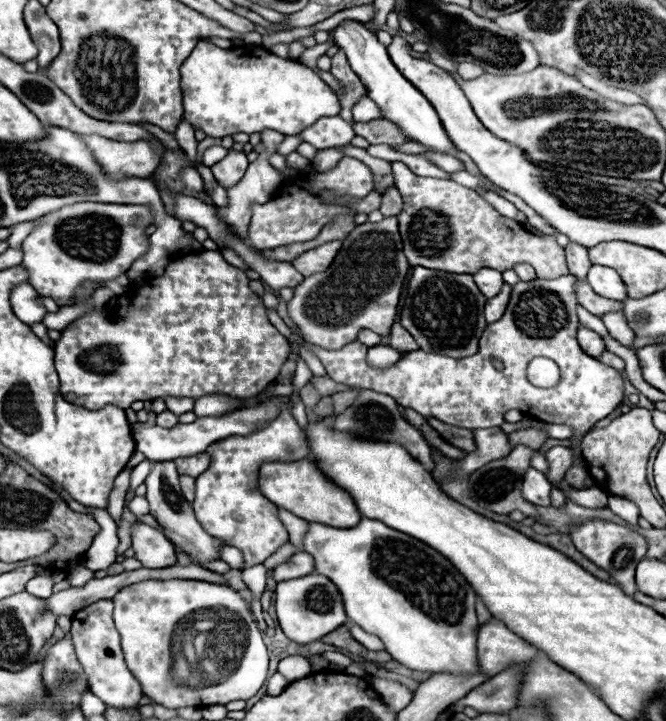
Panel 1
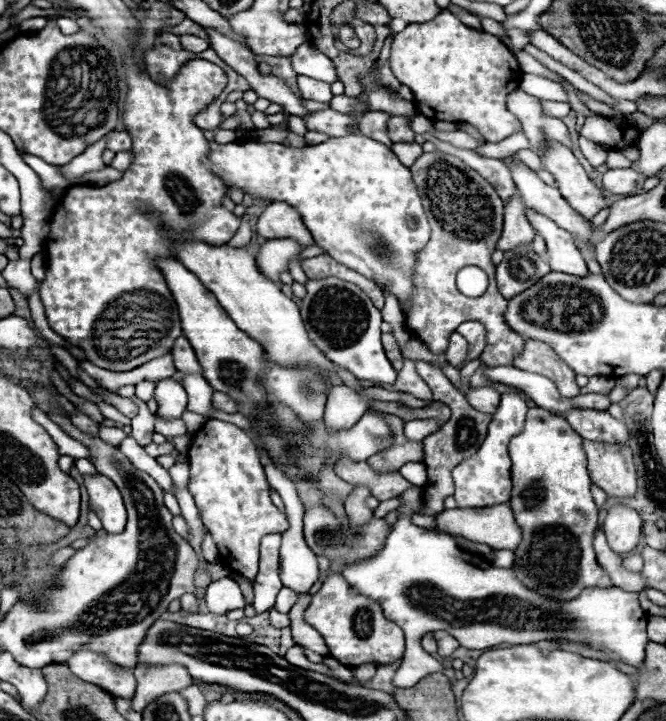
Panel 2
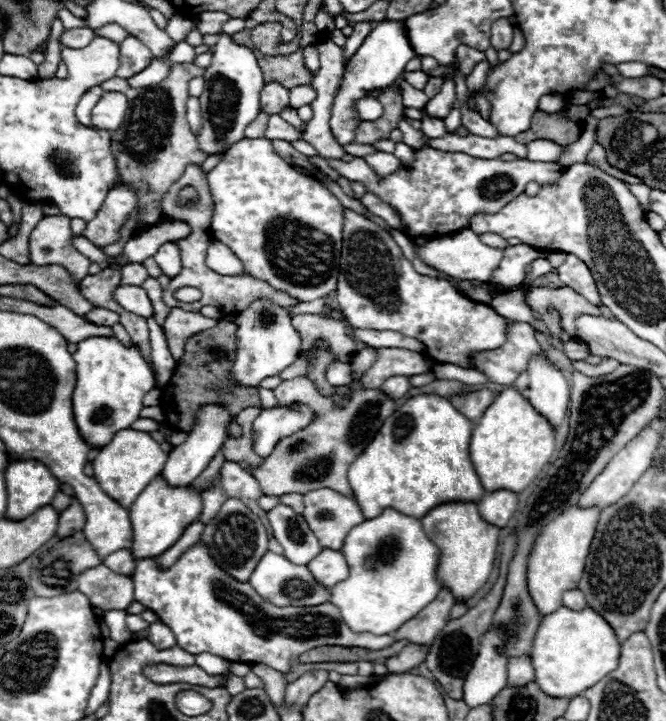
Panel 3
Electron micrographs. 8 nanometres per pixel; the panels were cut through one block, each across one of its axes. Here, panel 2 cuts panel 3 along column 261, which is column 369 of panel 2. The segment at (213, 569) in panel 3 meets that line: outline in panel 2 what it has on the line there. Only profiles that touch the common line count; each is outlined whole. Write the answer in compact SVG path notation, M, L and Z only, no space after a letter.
M340 572L330 574L322 588L312 596L304 620L314 626L326 640L330 656L346 666L360 664L392 664L404 654L404 630L384 618L380 604L364 594L358 594Z

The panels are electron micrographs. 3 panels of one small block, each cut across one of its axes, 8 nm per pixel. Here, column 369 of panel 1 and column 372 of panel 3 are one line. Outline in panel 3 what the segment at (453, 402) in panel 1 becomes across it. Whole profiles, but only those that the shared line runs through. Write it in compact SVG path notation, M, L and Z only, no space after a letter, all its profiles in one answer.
M378 348L374 364L362 374L360 382L364 388L376 390L390 376L414 376L426 372L432 372L432 368L428 368L424 354L404 348Z

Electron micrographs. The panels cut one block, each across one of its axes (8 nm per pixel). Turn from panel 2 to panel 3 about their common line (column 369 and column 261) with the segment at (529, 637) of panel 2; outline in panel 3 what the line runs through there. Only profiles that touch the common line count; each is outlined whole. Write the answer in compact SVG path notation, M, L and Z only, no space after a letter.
M266 552L262 556L260 564L254 568L250 576L250 584L260 596L264 596L264 600L276 606L318 606L318 604L330 602L330 596L332 596L330 588L324 588L314 580L308 566L292 564L288 558L274 552Z

